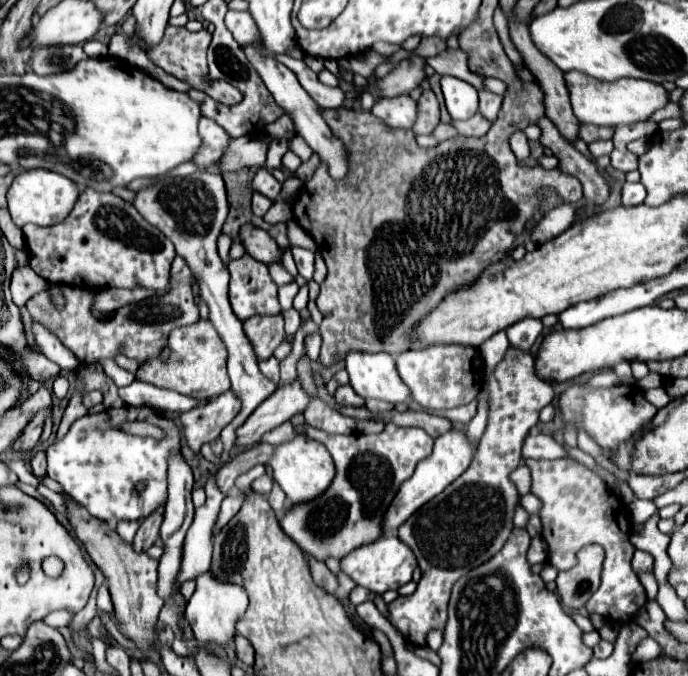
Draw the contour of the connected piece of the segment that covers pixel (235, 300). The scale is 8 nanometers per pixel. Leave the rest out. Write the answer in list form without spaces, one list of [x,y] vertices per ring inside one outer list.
[[[244,254],[228,262],[230,270],[230,304],[240,320],[254,314],[272,316],[280,312],[276,284],[268,274],[268,266]]]

